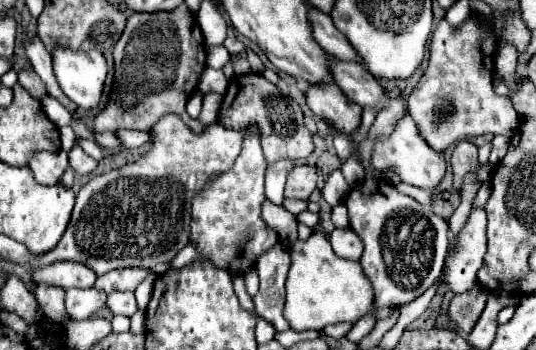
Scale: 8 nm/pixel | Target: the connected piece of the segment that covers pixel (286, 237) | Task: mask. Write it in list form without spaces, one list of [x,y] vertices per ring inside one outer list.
[[[271,201],[263,203],[263,221],[279,233],[285,247],[291,247],[297,241],[297,219],[283,207],[277,207]]]

